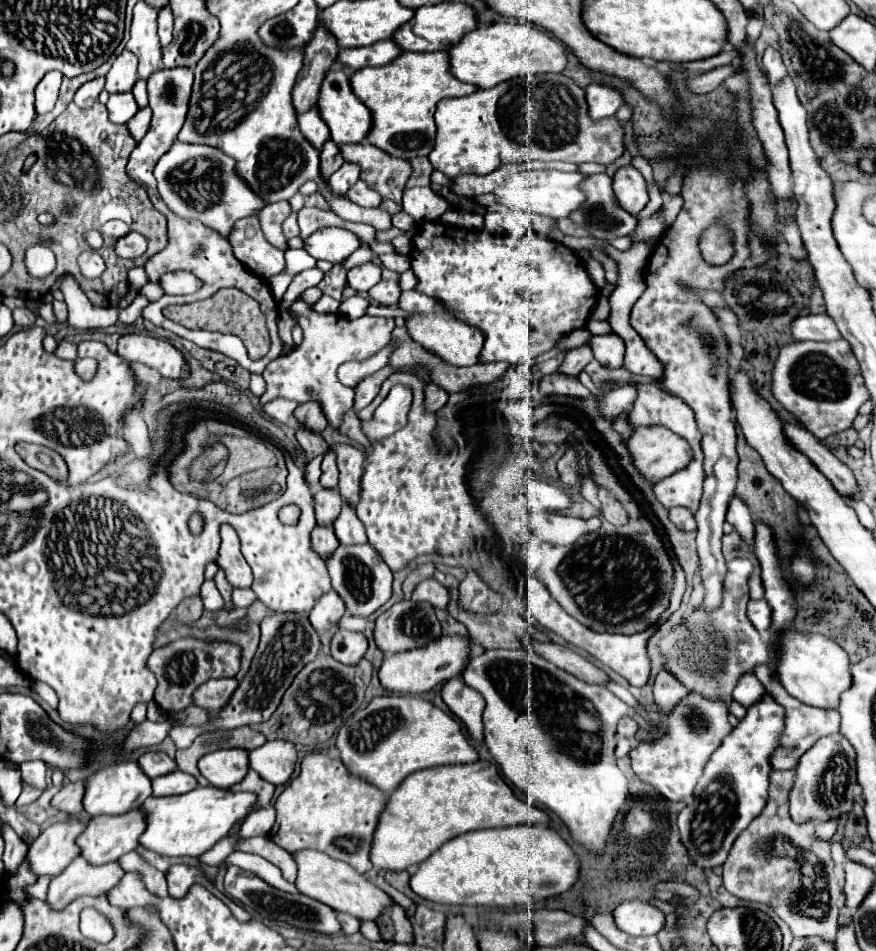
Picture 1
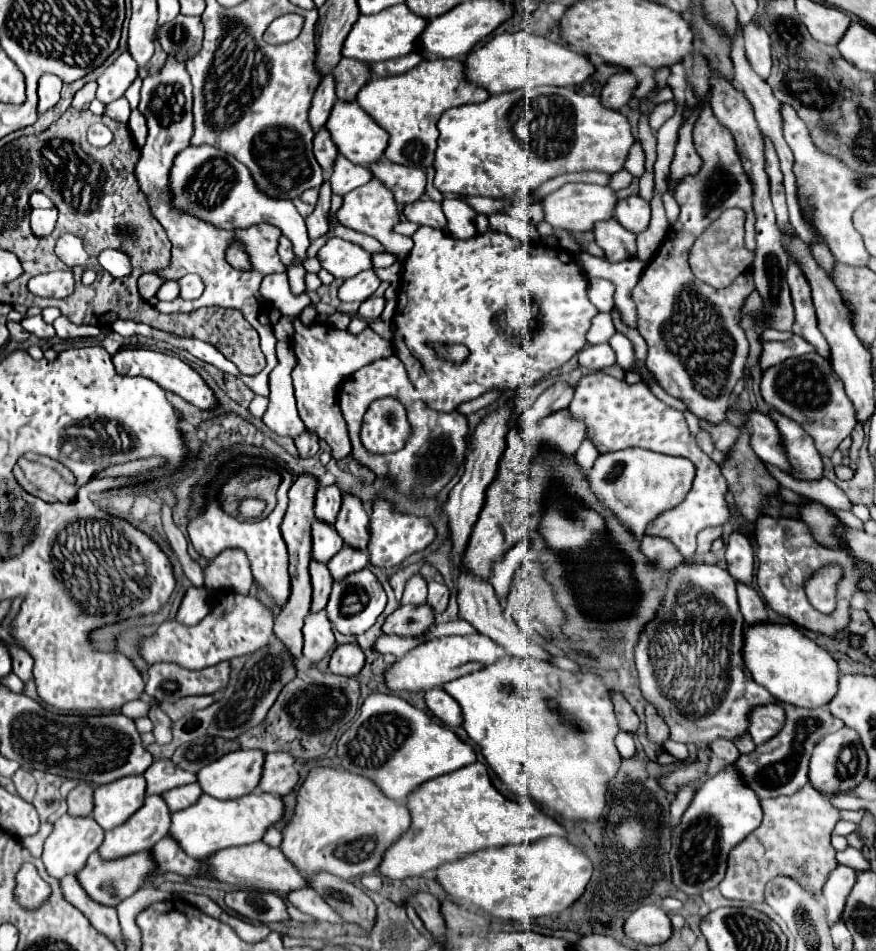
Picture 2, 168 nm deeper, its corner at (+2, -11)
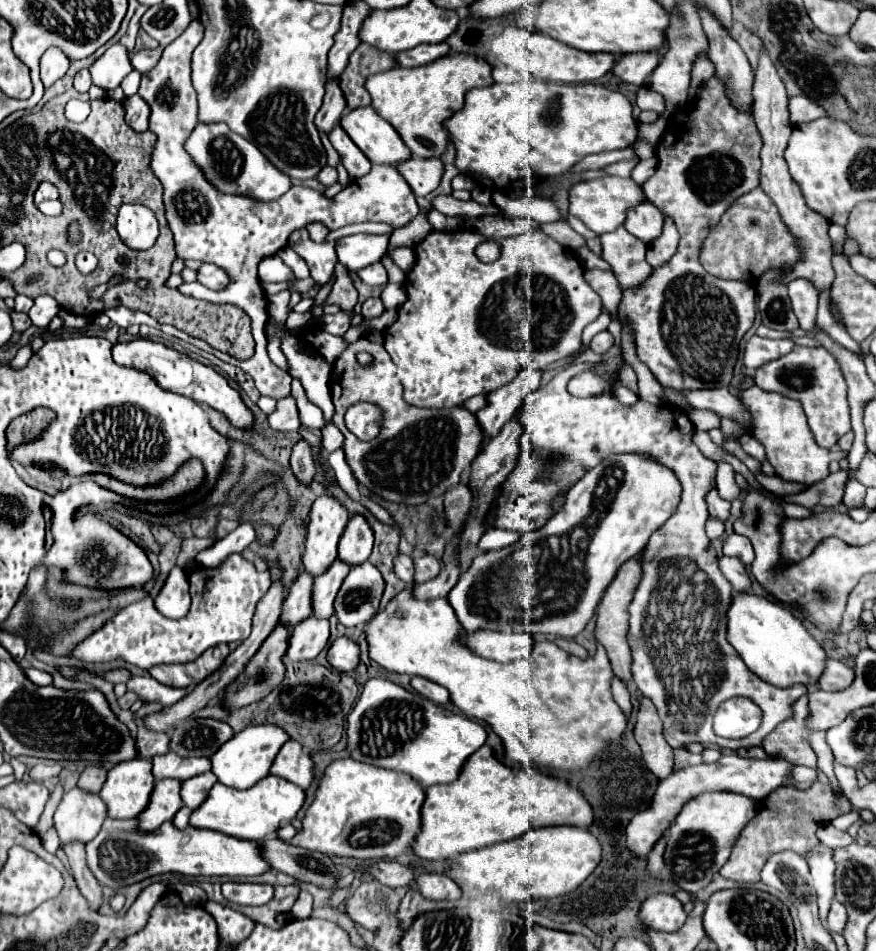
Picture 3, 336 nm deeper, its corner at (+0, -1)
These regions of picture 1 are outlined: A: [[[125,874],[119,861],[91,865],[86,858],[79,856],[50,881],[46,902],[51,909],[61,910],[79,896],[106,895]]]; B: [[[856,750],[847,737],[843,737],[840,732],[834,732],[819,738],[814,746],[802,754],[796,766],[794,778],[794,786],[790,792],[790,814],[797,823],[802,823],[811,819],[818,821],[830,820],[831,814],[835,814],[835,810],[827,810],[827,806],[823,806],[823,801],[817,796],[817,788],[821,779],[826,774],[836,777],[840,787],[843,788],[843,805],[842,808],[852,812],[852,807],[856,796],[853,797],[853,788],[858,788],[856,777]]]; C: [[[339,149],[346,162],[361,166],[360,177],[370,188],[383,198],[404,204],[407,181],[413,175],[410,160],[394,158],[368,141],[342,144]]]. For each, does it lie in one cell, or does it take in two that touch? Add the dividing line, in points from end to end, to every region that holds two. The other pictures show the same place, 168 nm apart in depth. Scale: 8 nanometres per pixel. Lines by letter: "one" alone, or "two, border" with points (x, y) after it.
A: one
B: one
C: one

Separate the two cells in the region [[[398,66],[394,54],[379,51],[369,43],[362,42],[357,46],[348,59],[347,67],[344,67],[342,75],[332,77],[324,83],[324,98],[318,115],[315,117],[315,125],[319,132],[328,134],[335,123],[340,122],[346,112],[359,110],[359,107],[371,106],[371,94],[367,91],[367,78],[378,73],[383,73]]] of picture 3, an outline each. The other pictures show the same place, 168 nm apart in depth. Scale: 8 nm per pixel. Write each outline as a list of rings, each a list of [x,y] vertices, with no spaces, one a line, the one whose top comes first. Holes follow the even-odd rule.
[[[362,42],[348,59],[342,75],[338,76],[341,90],[347,100],[346,112],[371,106],[371,94],[367,91],[367,78],[398,66],[394,54],[379,51],[369,43]]]
[[[332,77],[324,83],[324,98],[318,115],[315,117],[315,125],[319,132],[328,134],[335,123],[340,122],[346,114],[347,100],[341,90],[340,80]]]

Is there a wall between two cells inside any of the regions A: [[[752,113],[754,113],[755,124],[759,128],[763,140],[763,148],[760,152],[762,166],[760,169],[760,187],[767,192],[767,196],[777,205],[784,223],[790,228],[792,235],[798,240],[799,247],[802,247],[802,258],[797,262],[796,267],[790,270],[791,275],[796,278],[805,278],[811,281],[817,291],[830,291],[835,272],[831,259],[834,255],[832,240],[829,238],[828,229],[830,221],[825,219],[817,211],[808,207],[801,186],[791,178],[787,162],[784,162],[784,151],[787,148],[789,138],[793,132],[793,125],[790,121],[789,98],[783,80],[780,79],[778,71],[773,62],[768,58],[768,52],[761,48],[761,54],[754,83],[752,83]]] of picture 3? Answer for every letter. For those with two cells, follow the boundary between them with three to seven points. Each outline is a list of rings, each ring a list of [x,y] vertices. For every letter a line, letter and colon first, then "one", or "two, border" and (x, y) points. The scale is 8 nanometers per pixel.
A: one

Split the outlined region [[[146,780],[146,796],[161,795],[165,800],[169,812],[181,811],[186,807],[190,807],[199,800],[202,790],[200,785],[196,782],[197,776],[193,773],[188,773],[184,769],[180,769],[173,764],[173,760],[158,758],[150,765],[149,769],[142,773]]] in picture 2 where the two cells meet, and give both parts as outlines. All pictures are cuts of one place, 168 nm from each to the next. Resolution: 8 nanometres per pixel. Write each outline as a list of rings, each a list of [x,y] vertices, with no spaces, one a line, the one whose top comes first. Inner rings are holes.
[[[158,758],[150,765],[149,769],[142,773],[146,780],[146,796],[161,795],[169,789],[194,783],[196,774],[188,773],[173,764],[173,760]]]
[[[197,782],[188,783],[187,785],[180,785],[180,787],[174,787],[161,794],[161,797],[165,800],[169,812],[181,811],[186,807],[190,807],[199,800],[202,790]]]

